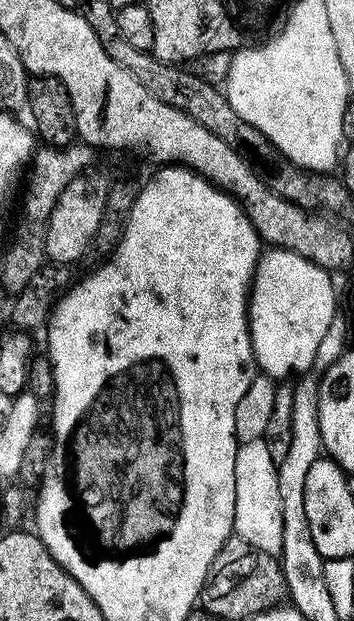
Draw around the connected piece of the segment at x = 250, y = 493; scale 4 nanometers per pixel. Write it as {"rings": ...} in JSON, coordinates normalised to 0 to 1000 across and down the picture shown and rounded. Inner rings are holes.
{"rings":[[[720,709],[667,723],[667,815],[661,857],[729,886],[788,890],[799,879],[802,821],[788,792],[785,744],[763,731],[757,710]]]}

